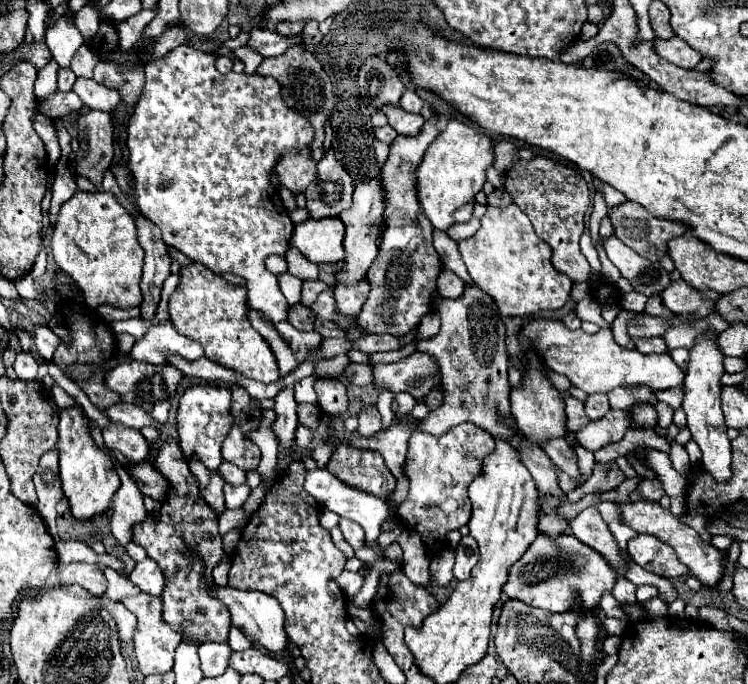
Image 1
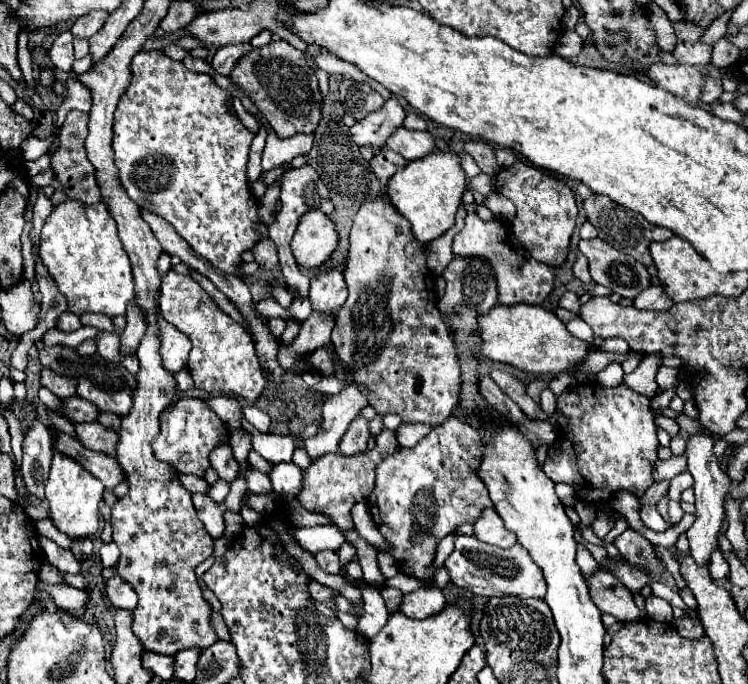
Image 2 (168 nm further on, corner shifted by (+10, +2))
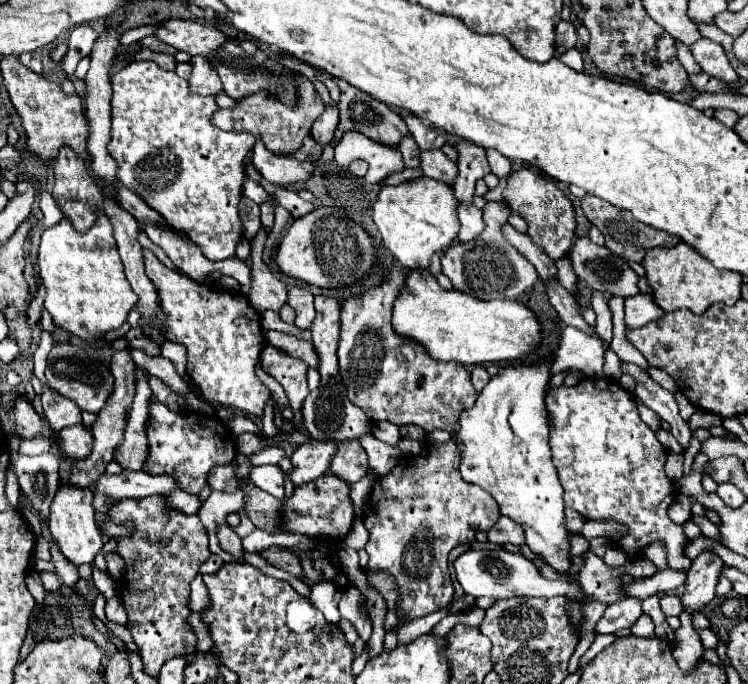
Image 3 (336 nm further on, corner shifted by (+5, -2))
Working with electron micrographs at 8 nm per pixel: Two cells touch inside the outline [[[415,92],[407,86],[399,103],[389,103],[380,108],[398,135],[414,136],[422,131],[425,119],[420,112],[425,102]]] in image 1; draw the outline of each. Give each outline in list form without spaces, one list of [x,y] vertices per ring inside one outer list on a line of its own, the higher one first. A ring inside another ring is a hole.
[[[407,86],[399,103],[398,107],[402,107],[404,111],[410,111],[412,114],[420,114],[422,107],[424,107],[424,100],[415,93],[412,88]]]
[[[391,103],[380,110],[389,118],[389,125],[397,131],[398,135],[414,136],[422,131],[425,119],[421,114],[412,114]]]

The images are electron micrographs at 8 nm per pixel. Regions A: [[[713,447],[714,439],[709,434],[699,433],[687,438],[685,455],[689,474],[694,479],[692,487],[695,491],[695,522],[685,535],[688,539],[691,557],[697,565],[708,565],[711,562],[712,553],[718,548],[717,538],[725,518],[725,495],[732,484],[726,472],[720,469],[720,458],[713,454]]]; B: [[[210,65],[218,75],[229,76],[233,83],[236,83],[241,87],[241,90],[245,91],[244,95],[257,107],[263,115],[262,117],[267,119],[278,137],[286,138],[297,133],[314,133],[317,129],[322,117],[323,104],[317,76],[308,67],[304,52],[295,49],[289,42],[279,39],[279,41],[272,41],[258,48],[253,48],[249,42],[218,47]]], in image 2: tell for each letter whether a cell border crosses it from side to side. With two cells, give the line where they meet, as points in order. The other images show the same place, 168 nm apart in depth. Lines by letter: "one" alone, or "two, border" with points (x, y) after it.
A: one
B: two, border (253, 48), (249, 49), (235, 62), (228, 75)

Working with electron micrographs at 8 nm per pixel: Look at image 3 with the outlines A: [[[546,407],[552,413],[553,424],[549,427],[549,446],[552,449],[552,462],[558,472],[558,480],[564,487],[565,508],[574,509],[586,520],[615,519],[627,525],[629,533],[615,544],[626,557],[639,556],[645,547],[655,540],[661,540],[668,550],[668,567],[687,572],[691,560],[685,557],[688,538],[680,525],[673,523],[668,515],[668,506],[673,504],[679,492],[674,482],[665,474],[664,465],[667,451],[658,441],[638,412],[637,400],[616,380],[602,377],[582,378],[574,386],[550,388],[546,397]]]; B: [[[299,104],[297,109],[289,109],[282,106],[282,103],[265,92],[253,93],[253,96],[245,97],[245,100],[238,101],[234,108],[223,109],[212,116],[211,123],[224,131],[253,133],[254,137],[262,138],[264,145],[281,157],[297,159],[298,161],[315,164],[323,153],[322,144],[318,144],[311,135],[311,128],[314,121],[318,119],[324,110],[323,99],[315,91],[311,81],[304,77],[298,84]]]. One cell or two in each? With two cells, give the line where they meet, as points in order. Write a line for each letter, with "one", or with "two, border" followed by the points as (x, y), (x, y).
A: one
B: two, border (310, 134), (302, 140), (297, 149), (280, 154)

